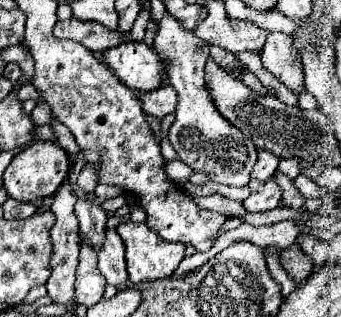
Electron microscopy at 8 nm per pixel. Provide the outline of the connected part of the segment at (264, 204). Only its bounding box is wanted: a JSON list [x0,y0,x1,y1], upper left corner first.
[242,176,282,212]

